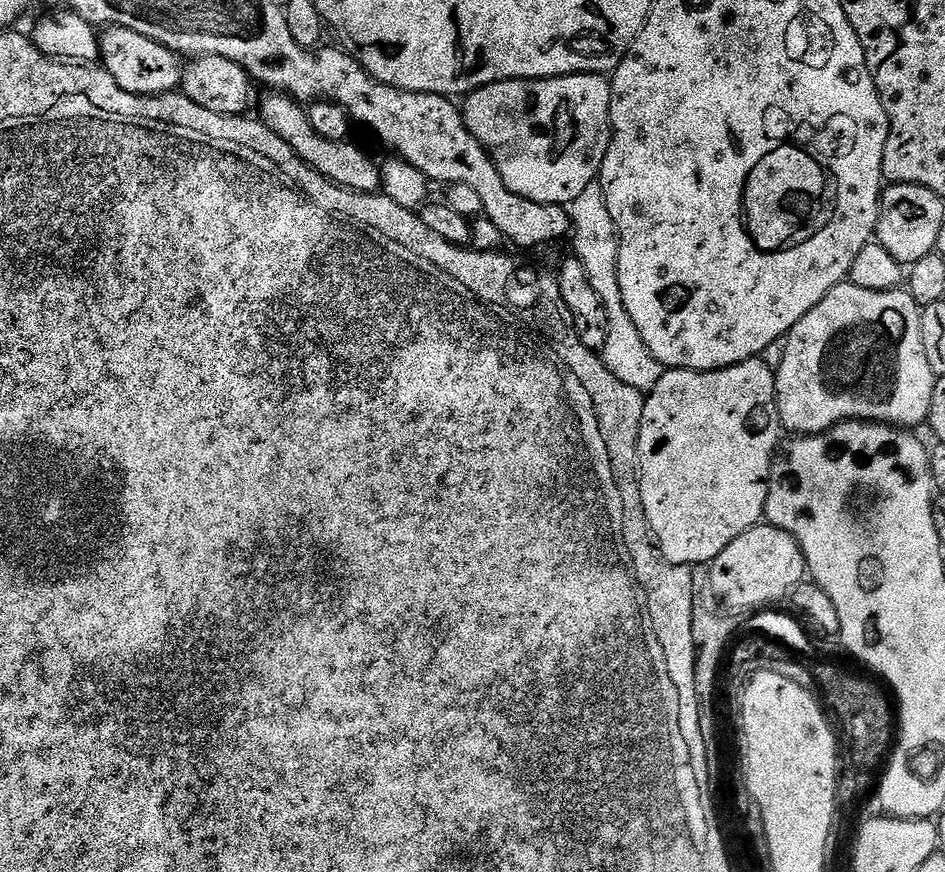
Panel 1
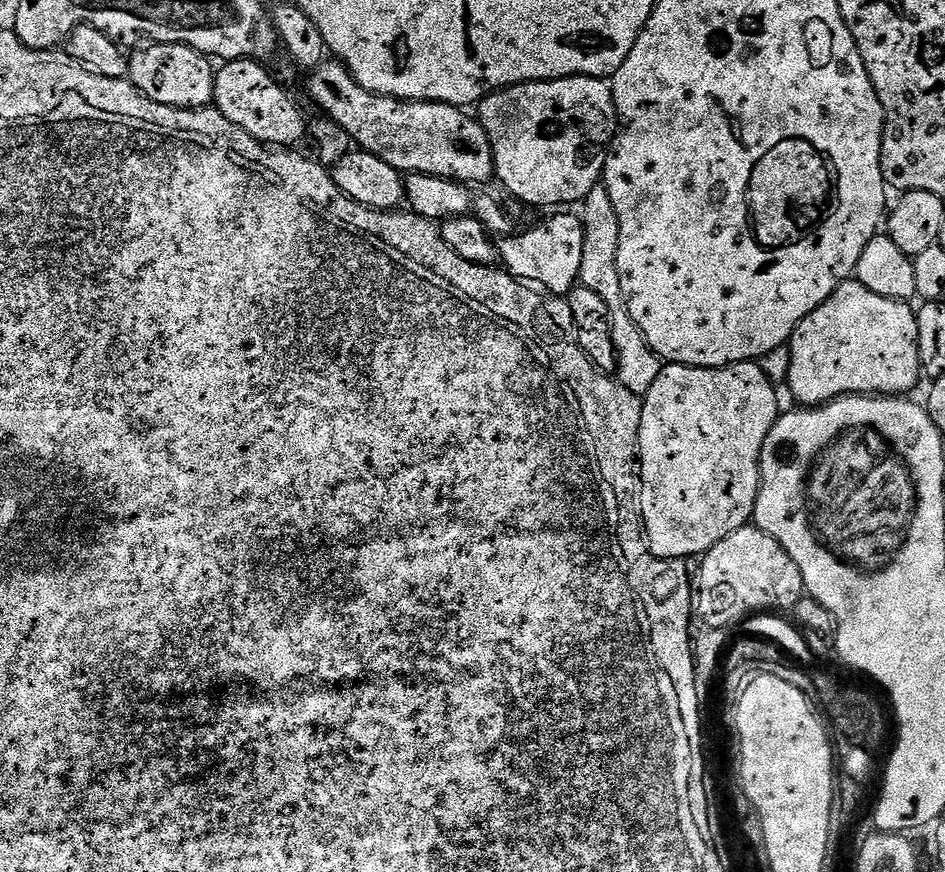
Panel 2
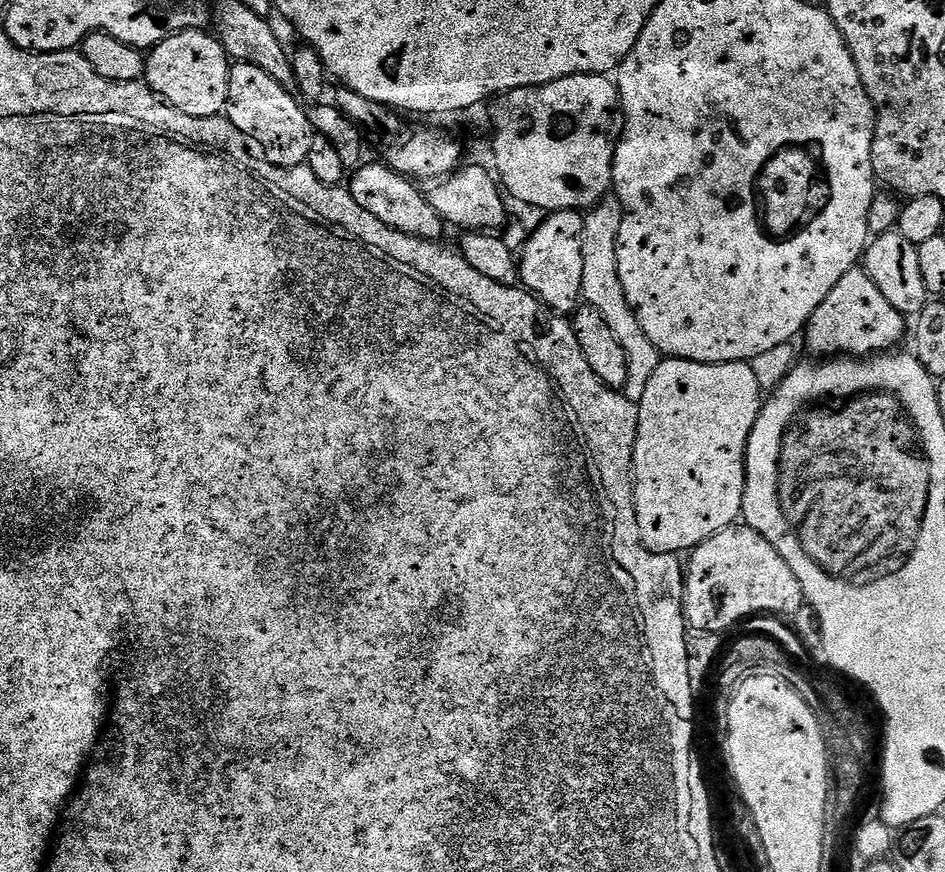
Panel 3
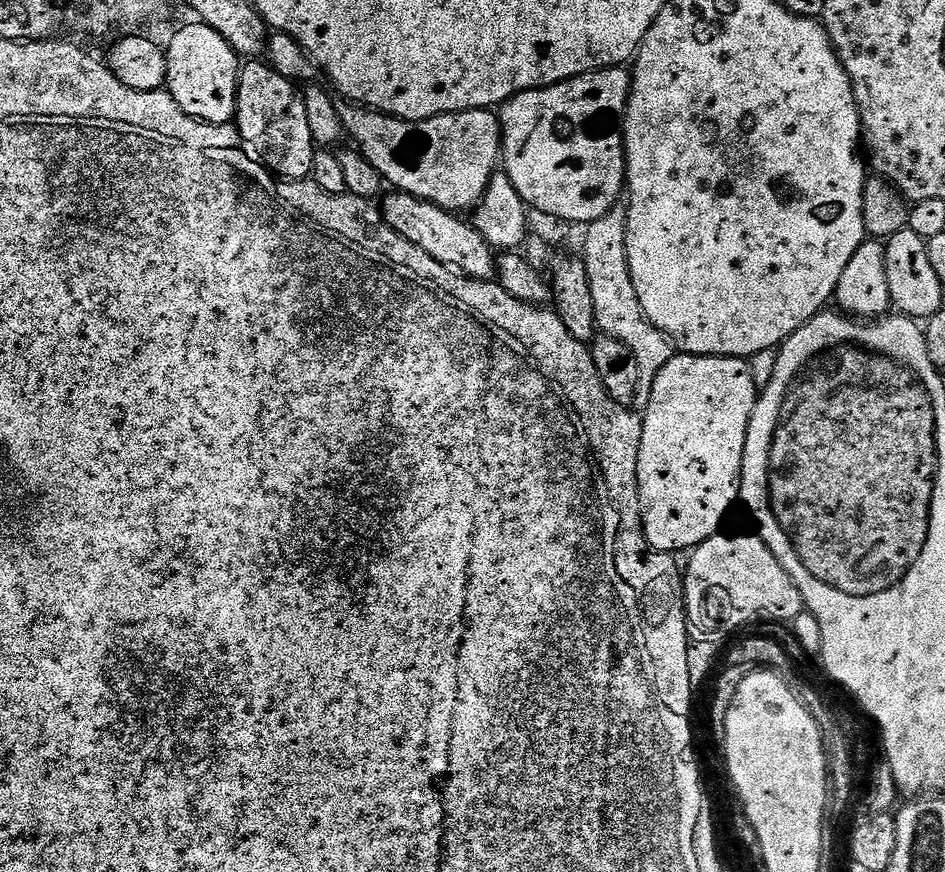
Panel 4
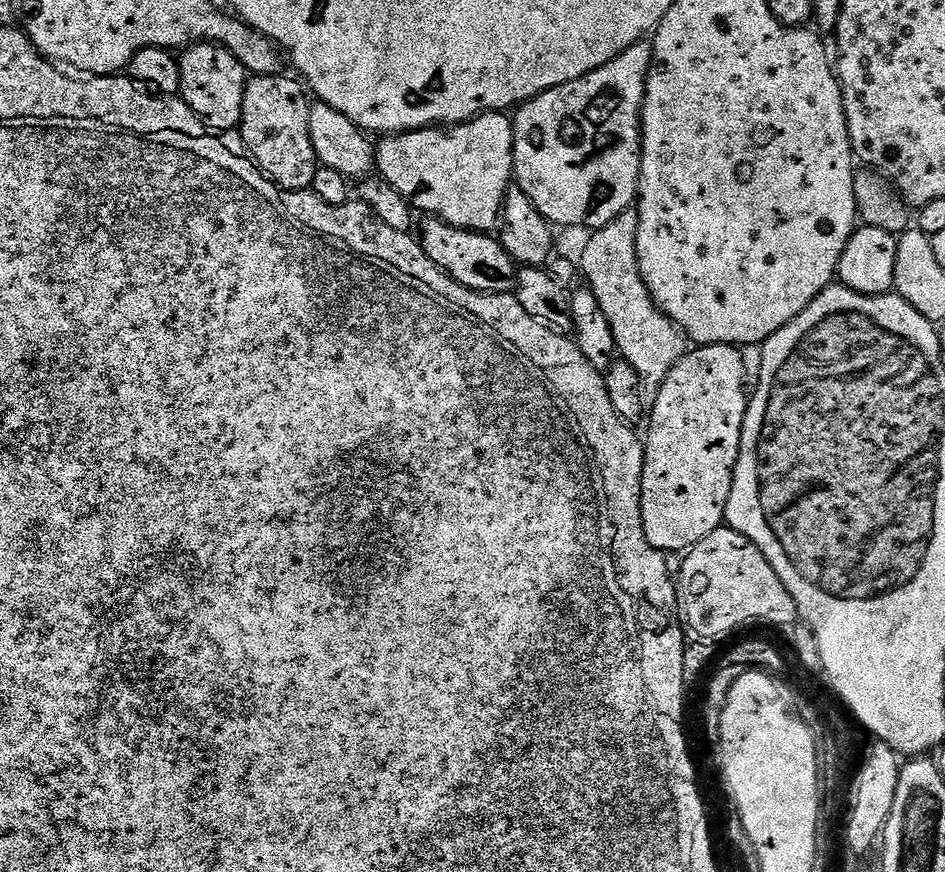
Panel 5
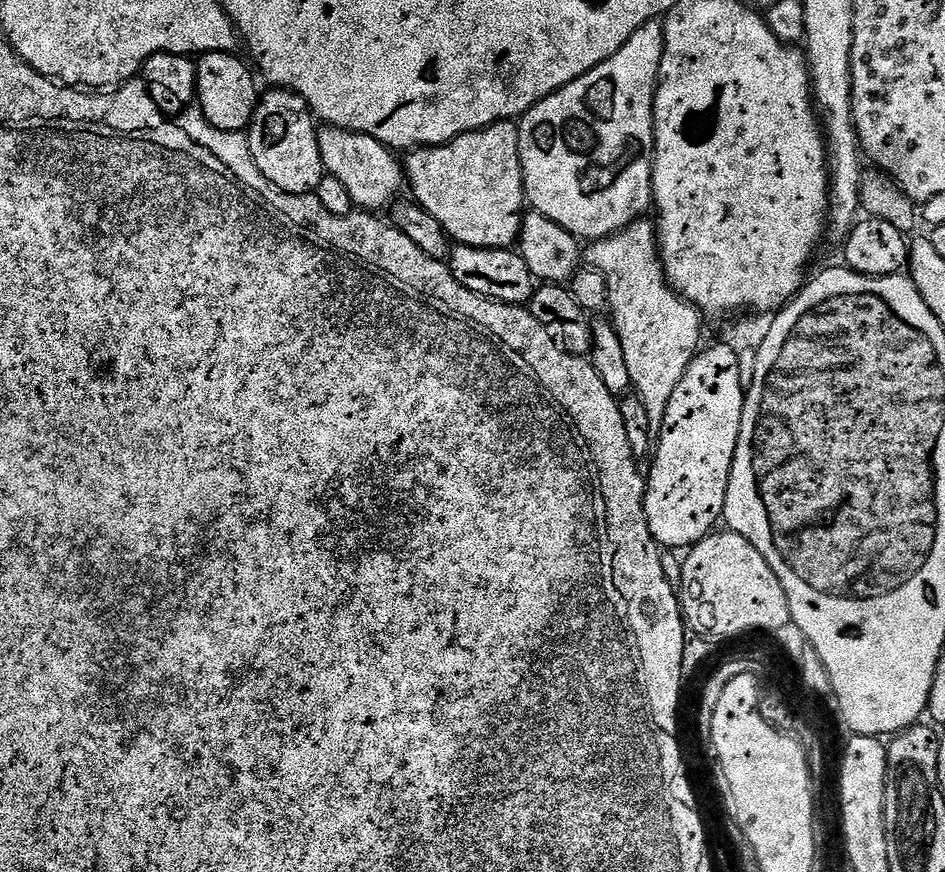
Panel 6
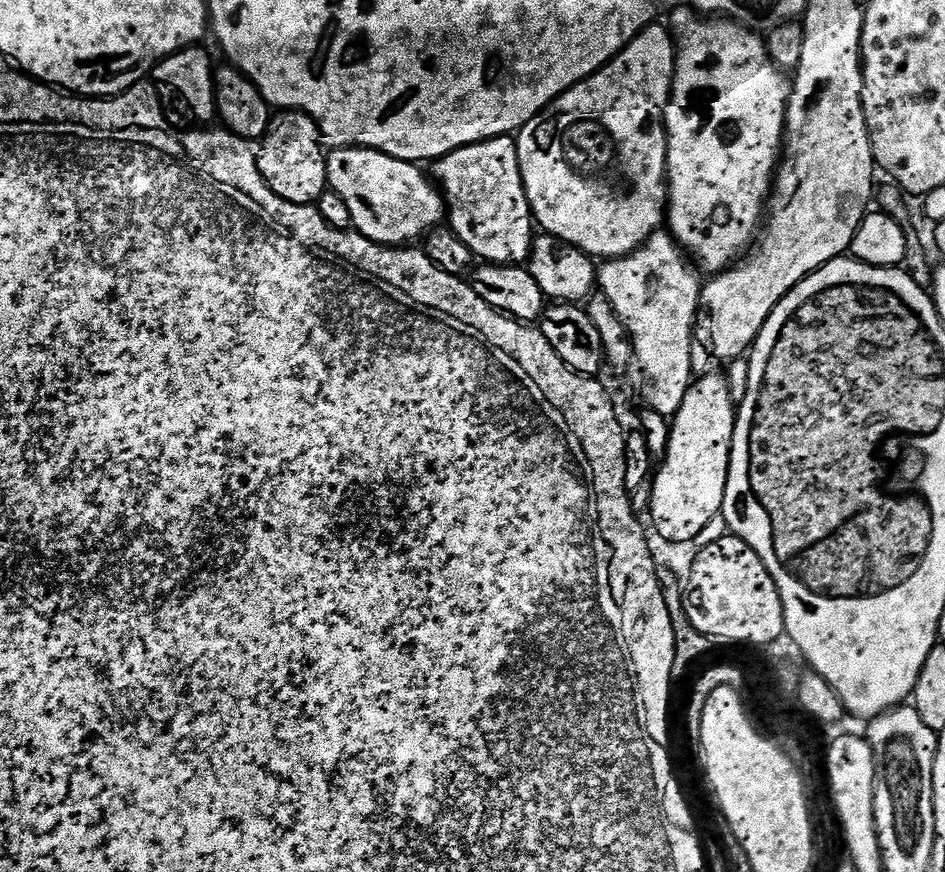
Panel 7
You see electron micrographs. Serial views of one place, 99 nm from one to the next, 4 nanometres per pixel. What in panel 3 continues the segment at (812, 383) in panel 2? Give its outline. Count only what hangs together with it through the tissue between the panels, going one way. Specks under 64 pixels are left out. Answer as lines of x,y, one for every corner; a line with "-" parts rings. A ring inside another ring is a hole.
857,266
844,275
842,282
826,294
826,302
814,310
806,329
808,348
812,351
809,353
816,358
863,358
890,352
904,336
904,323
904,313
894,310
863,267

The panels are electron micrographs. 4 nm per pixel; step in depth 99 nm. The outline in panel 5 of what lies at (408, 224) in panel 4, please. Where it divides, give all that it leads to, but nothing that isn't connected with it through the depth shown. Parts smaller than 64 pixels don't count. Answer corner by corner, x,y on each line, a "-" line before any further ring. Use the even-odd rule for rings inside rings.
428,218
425,221
425,224
420,228
420,232
418,231
420,245
424,247
424,253
428,255
430,262
438,265
445,274
450,278
454,278
462,286
466,286
475,292
493,292
494,294
515,293
518,265
495,235
471,232
465,228
455,228
444,220
435,218

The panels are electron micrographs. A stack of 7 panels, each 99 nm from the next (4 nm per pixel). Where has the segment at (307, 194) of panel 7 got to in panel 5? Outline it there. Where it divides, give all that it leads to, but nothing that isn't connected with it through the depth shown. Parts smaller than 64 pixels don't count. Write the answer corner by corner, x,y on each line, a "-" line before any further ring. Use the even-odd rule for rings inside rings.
252,76
249,79
242,98
238,131
248,147
249,157
277,189
303,192
311,189
318,161
310,142
310,96
305,85
299,79
291,80
290,76

